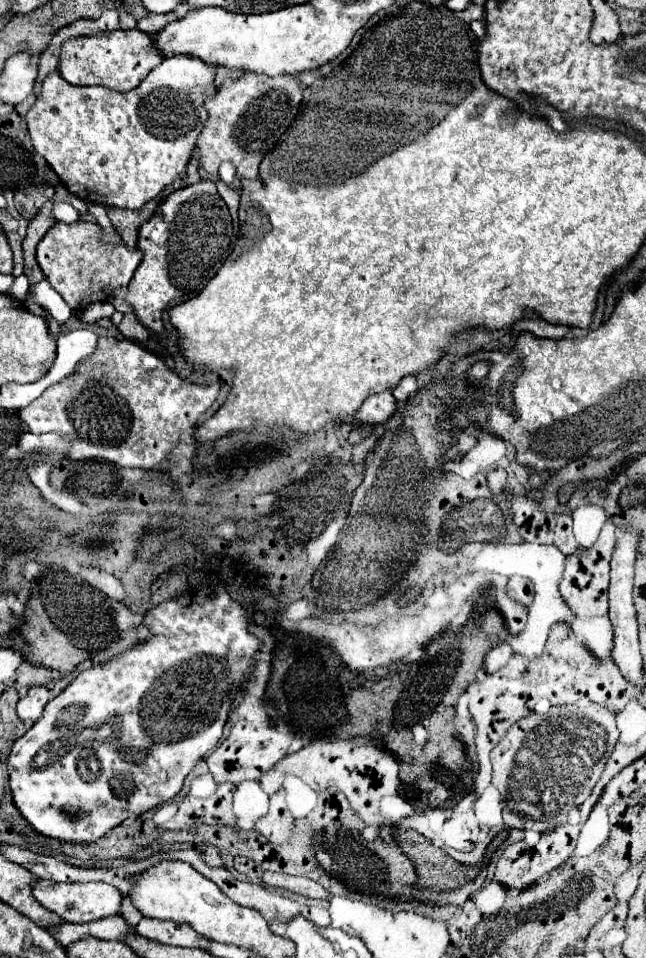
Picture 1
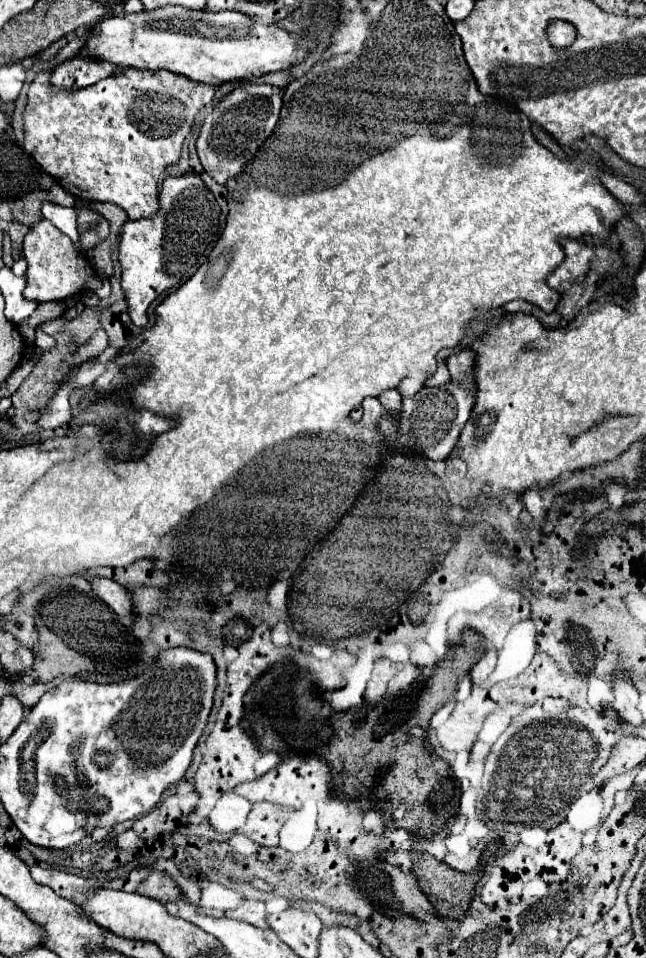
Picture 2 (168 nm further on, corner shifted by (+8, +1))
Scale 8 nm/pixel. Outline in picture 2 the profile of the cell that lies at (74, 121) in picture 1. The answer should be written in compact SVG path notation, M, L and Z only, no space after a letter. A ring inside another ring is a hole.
M118 68L116 74L88 86L88 88L82 88L82 90L76 90L76 92L52 92L50 90L50 72L40 72L36 76L36 80L30 84L30 102L26 106L26 112L24 112L24 136L26 136L26 142L24 142L24 148L26 152L50 174L54 176L70 194L86 200L86 202L114 202L118 204L120 208L124 208L124 212L128 214L128 218L148 218L150 214L156 214L158 210L158 184L160 180L164 178L166 174L166 166L174 164L180 156L180 148L182 148L182 142L184 138L188 136L192 124L194 124L194 116L204 108L204 106L210 106L210 102L214 100L214 92L216 88L214 86L208 86L208 84L200 84L200 82L190 82L188 78L182 78L178 74L170 74L168 70L160 70L160 72L148 72L148 70L134 70L134 68Z

